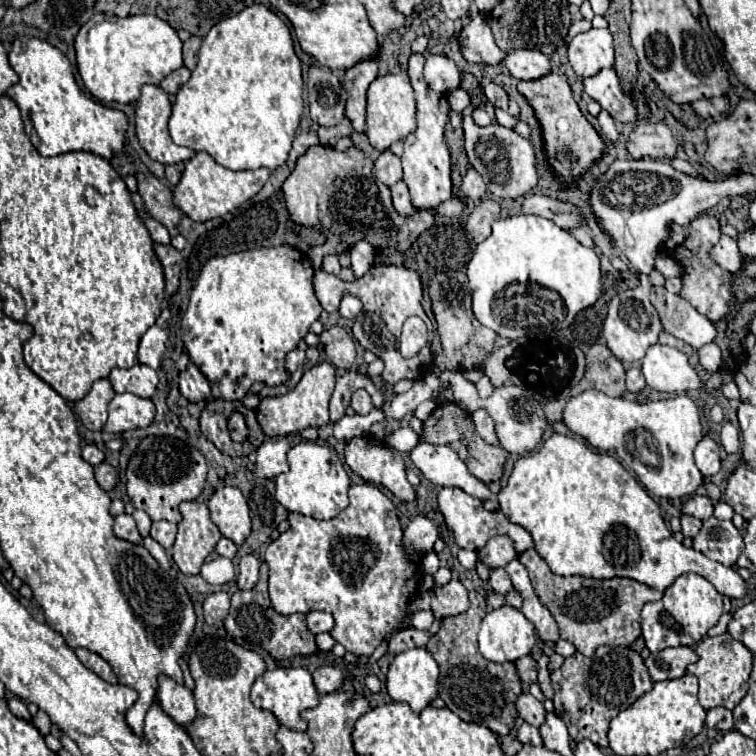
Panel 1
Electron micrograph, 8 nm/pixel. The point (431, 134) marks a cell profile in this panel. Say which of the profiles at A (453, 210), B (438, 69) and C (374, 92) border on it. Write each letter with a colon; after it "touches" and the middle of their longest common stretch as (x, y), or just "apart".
A: touches (444, 202)
B: touches (425, 81)
C: touches (415, 106)

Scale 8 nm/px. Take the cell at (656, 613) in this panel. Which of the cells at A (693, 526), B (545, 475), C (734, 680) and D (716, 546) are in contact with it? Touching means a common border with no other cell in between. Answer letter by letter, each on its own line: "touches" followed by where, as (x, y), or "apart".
A: apart
B: touches (703, 578)
C: touches (699, 641)
D: apart

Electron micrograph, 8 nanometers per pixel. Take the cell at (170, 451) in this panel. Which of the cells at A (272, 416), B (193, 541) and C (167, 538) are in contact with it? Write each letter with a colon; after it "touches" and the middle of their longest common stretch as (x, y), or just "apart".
A: apart
B: touches (179, 508)
C: touches (165, 520)

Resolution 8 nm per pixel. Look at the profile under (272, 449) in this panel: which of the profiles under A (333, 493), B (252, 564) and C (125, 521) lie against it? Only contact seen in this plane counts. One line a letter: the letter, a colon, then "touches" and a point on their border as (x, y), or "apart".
A: touches (287, 462)
B: apart
C: apart

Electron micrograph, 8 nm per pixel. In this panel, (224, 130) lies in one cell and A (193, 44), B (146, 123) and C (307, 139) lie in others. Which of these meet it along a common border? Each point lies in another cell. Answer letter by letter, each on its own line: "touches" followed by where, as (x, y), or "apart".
A: touches (197, 55)
B: touches (171, 137)
C: touches (291, 146)

